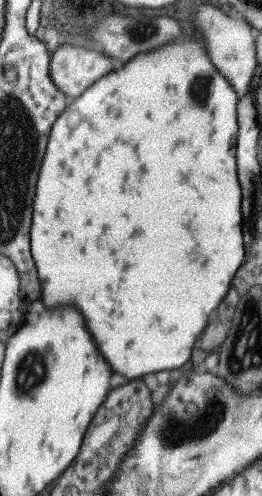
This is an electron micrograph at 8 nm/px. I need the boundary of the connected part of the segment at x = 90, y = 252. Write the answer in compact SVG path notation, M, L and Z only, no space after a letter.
M191 35L167 43L159 49L135 55L129 63L123 65L123 69L119 69L119 73L111 70L111 73L93 82L93 85L79 97L74 98L73 103L63 110L51 128L47 153L37 181L37 195L33 207L35 211L30 230L31 255L38 271L38 278L41 280L41 301L49 309L73 303L67 307L81 310L89 332L97 342L99 352L105 356L113 373L123 375L126 381L141 379L148 373L181 368L189 364L195 341L203 337L212 313L217 311L219 304L226 297L233 277L246 259L245 237L241 225L244 218L244 215L241 215L243 193L236 163L239 98L237 92L233 91L235 91L233 84L223 74L219 74L203 42L195 35Z

